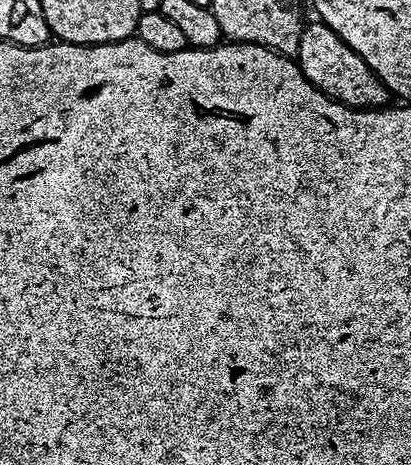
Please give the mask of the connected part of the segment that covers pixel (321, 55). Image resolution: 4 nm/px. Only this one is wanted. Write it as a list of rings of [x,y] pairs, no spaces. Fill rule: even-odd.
[[[322,22],[308,23],[301,34],[297,63],[305,78],[329,98],[350,108],[381,108],[388,103],[389,93],[381,78],[365,66],[365,62],[344,40]]]

